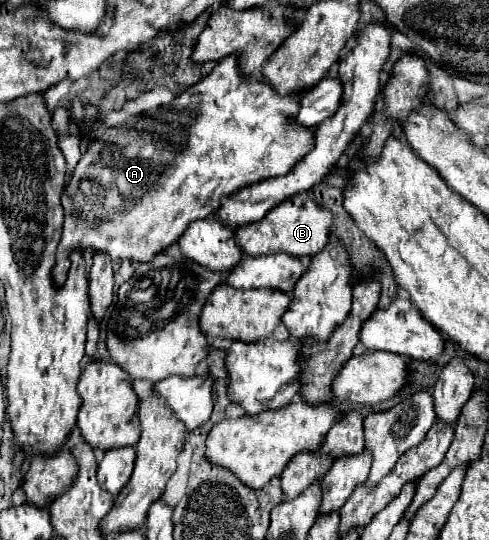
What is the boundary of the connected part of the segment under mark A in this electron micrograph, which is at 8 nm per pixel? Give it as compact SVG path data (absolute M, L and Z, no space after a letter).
M229 55L217 63L207 77L187 87L173 103L141 113L119 127L111 127L87 149L65 187L65 225L57 249L53 279L57 285L65 283L69 271L67 251L73 247L83 251L87 247L93 251L105 251L113 263L121 263L123 259L151 261L155 253L173 245L191 221L209 217L219 207L223 195L289 173L289 169L293 169L293 165L313 149L315 129L305 127L317 127L323 119L337 113L341 107L341 93L341 79L325 77L313 89L305 91L303 97L301 93L281 97L279 93L273 93L273 87L265 85L265 81L245 77L237 67L237 55Z

